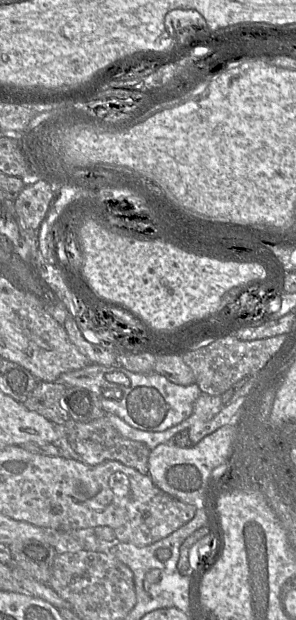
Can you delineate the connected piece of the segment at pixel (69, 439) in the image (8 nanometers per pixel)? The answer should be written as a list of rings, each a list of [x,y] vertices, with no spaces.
[[[107,416],[91,422],[68,420],[62,425],[55,425],[58,434],[58,445],[69,457],[87,465],[98,465],[105,461],[119,461],[132,467],[143,475],[148,475],[148,459],[151,450],[141,442],[123,437],[108,421]]]

